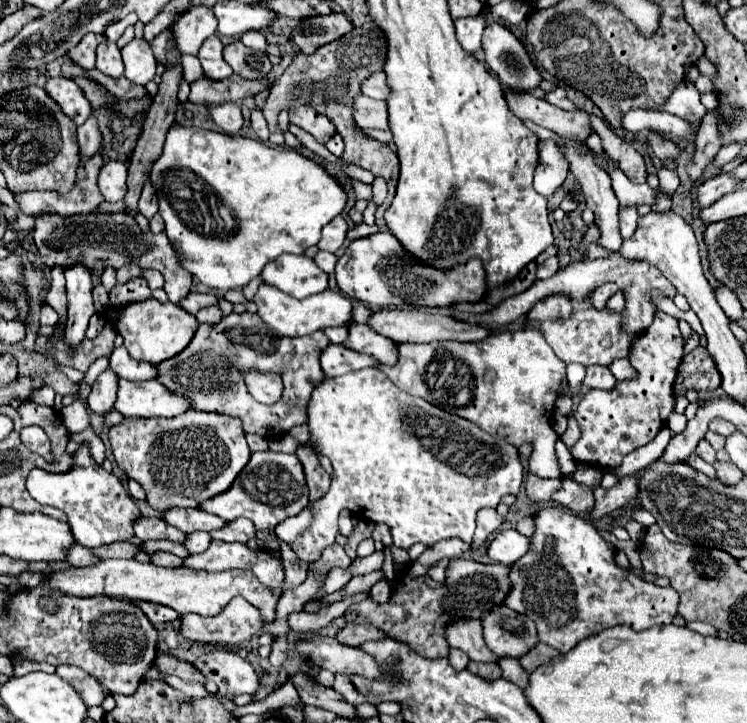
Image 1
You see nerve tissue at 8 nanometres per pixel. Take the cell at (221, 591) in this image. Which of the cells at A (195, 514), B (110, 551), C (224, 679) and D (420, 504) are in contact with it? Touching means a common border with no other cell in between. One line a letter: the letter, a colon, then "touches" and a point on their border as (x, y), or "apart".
A: apart
B: touches (116, 558)
C: apart
D: touches (297, 556)

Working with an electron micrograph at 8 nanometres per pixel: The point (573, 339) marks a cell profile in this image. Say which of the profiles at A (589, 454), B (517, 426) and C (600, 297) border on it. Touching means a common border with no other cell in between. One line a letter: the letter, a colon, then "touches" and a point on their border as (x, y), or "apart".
A: touches (630, 346)
B: touches (548, 343)
C: touches (598, 308)

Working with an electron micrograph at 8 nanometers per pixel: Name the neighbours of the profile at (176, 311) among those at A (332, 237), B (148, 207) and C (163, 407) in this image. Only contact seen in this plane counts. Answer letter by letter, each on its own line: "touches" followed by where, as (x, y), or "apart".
A: apart
B: apart
C: apart

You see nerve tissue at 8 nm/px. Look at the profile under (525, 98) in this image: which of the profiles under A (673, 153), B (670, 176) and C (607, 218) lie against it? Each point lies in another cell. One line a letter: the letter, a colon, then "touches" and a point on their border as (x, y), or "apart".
A: apart
B: apart
C: touches (571, 137)

